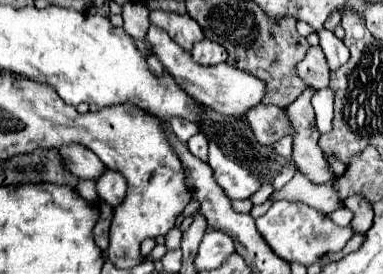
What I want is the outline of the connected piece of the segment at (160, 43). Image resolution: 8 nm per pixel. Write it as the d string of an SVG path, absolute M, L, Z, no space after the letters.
M150 25L148 31L146 31L146 43L150 45L150 53L156 55L160 59L160 63L164 65L164 71L170 73L176 83L180 83L180 87L192 95L198 103L206 105L206 107L212 107L216 109L218 113L224 113L224 115L244 115L250 107L258 105L260 99L264 97L264 83L250 75L250 73L244 73L228 63L220 63L220 65L212 65L212 67L204 67L204 65L198 65L192 55L188 51L184 51L182 47L178 47L164 29L156 27L156 25Z

